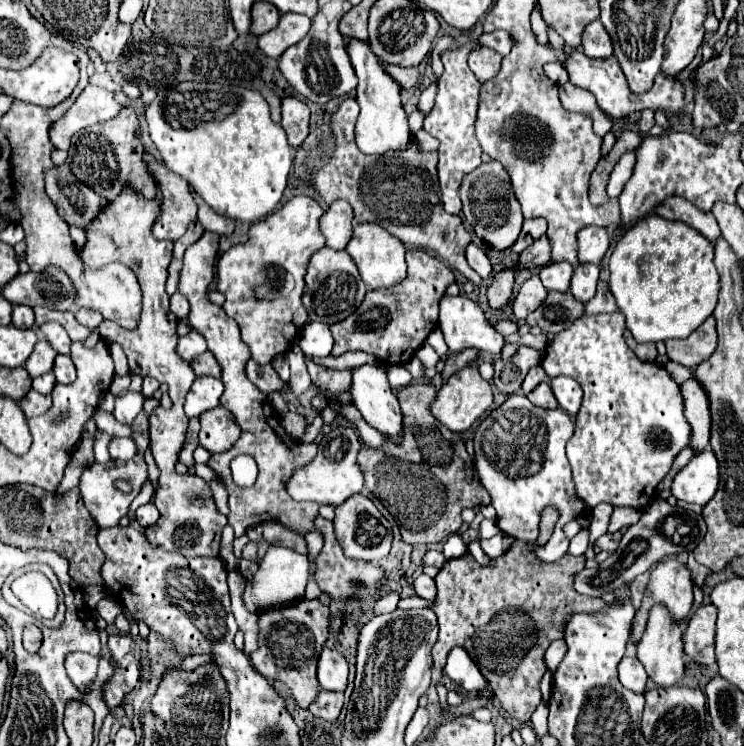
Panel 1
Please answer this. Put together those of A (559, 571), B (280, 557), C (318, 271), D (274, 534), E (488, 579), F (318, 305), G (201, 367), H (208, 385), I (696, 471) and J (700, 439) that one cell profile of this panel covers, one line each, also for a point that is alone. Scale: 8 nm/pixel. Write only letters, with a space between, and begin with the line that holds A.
A E
B
C F
D
G
H
I
J

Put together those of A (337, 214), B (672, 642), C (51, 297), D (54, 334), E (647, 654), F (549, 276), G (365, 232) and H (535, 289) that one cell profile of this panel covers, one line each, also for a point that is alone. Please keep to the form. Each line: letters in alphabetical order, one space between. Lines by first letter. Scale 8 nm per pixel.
A
B E
C
D
F
G
H

